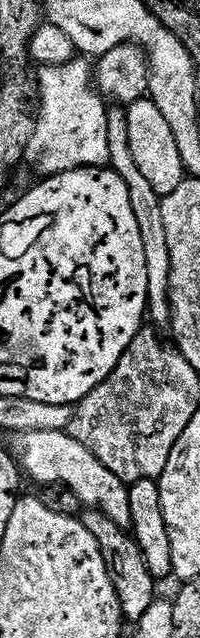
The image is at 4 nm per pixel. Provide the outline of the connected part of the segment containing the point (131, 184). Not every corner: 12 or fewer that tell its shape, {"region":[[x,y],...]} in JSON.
{"region":[[109,109],[109,165],[127,183],[147,259],[148,320],[170,324],[171,251],[161,196]]}

